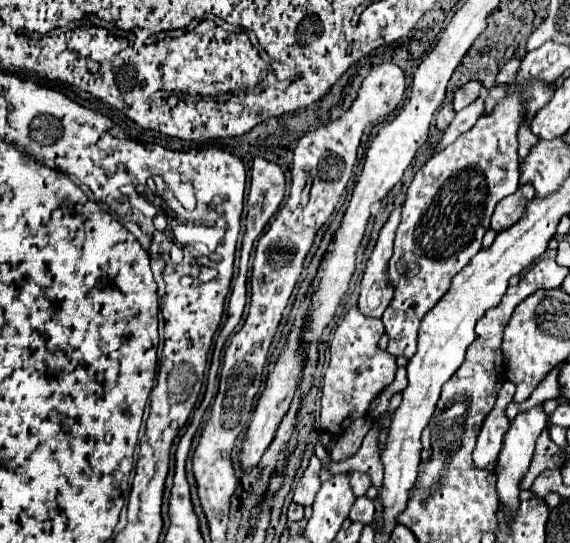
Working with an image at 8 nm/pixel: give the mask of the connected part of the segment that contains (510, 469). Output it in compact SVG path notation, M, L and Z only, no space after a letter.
M531 407L529 411L521 411L515 419L509 421L509 431L503 437L503 447L497 459L497 491L499 491L499 501L505 505L505 515L511 519L515 515L515 509L519 505L519 481L523 479L525 471L529 469L529 461L533 457L533 449L535 449L535 441L541 435L541 431L547 425L547 415L543 413L543 409Z

